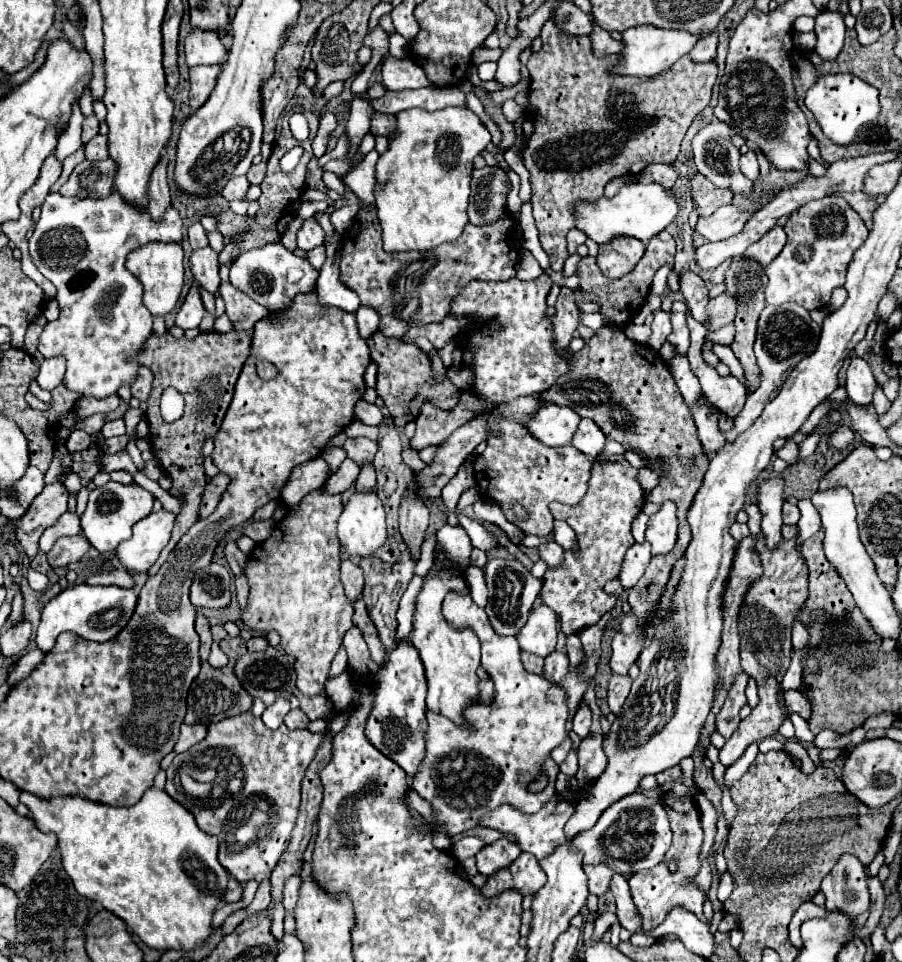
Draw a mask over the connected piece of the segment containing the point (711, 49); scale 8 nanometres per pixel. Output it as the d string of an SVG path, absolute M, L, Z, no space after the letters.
M711 32L707 36L701 36L697 46L691 50L691 58L695 62L709 62L715 58L715 50L717 50L717 32Z

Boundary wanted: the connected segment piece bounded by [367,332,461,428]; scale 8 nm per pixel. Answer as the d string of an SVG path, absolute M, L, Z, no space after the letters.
M375 332L367 340L367 346L371 350L371 360L379 366L375 390L385 400L385 406L389 408L397 428L403 428L405 424L417 420L419 410L425 402L431 402L443 410L455 408L459 404L461 390L449 378L437 380L433 376L429 354L425 354L415 344L407 344L407 342L397 340L397 338L385 338L381 332Z

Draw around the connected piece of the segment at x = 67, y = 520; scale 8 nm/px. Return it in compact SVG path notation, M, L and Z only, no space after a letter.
M65 512L51 528L47 528L47 532L41 536L39 540L39 548L43 554L47 554L51 550L51 546L55 544L57 538L61 536L75 536L81 532L81 526L79 526L79 516L73 514L73 512Z

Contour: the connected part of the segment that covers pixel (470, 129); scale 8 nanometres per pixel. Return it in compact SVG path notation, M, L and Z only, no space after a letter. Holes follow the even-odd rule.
M447 106L435 112L409 108L397 112L395 118L397 128L389 136L387 152L377 160L377 184L373 188L383 228L383 250L433 250L443 242L455 242L469 222L467 204L473 158L487 148L491 134L467 106ZM441 138L445 138L443 148L439 148Z

